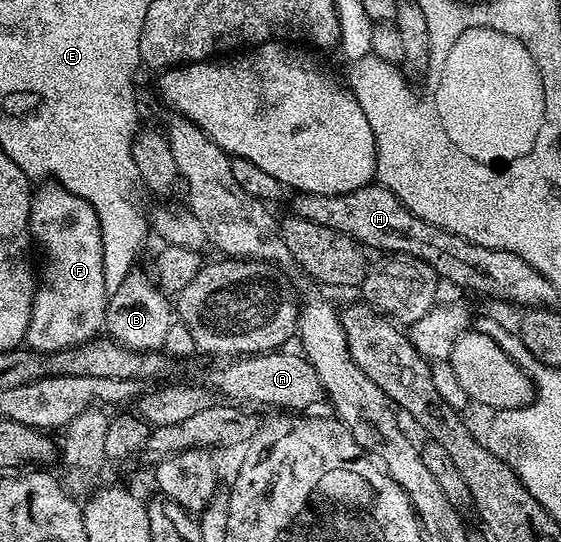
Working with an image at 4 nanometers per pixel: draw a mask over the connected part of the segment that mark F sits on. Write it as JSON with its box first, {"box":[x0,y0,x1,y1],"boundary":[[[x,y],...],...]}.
{"box":[24,181,107,353],"boundary":[[[45,181],[34,190],[29,214],[32,242],[41,246],[45,264],[39,267],[39,282],[33,297],[33,313],[25,334],[24,346],[30,351],[48,353],[78,347],[102,334],[105,322],[107,292],[103,281],[103,237],[95,209],[83,197],[72,195],[55,181]]]}

